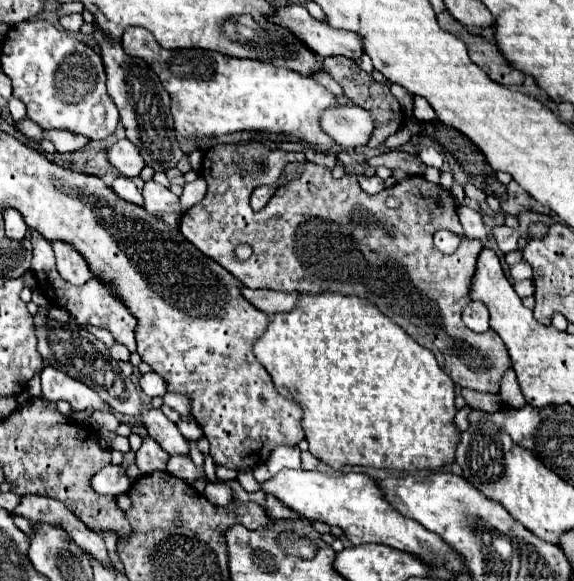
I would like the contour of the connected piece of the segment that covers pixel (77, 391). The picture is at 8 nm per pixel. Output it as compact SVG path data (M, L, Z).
M52 366L42 370L42 396L50 402L66 400L70 402L72 410L110 410L110 406L102 402L92 388L70 378L68 374L62 374L60 370L54 370Z

